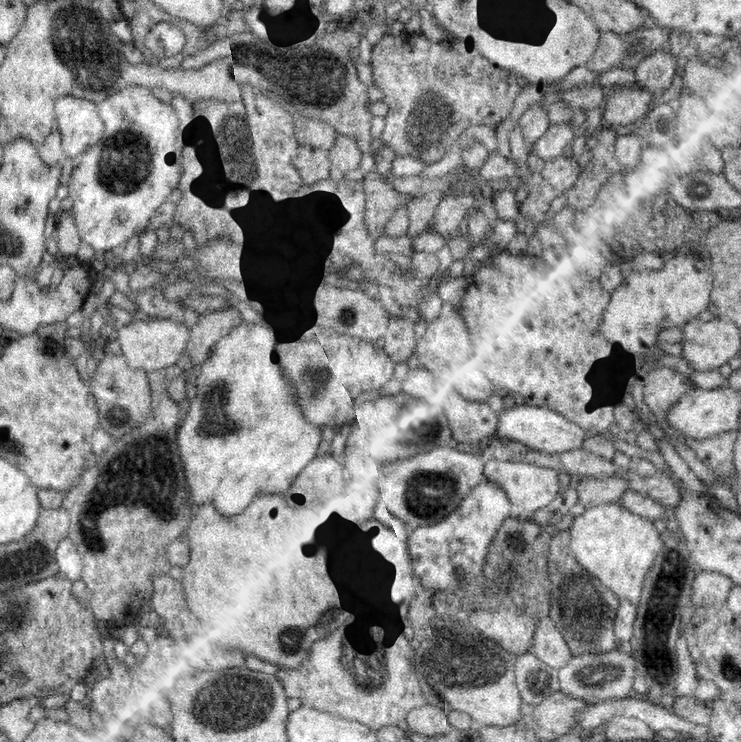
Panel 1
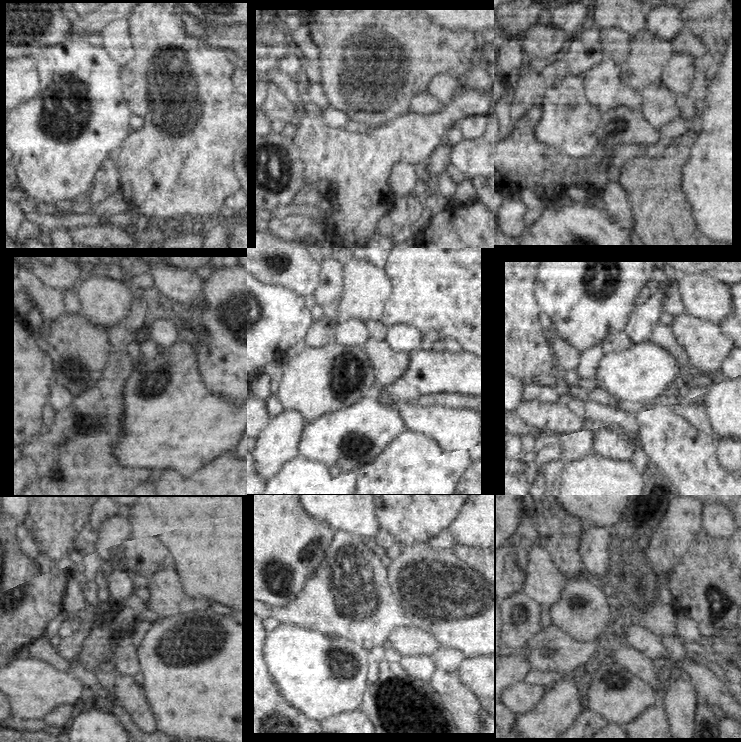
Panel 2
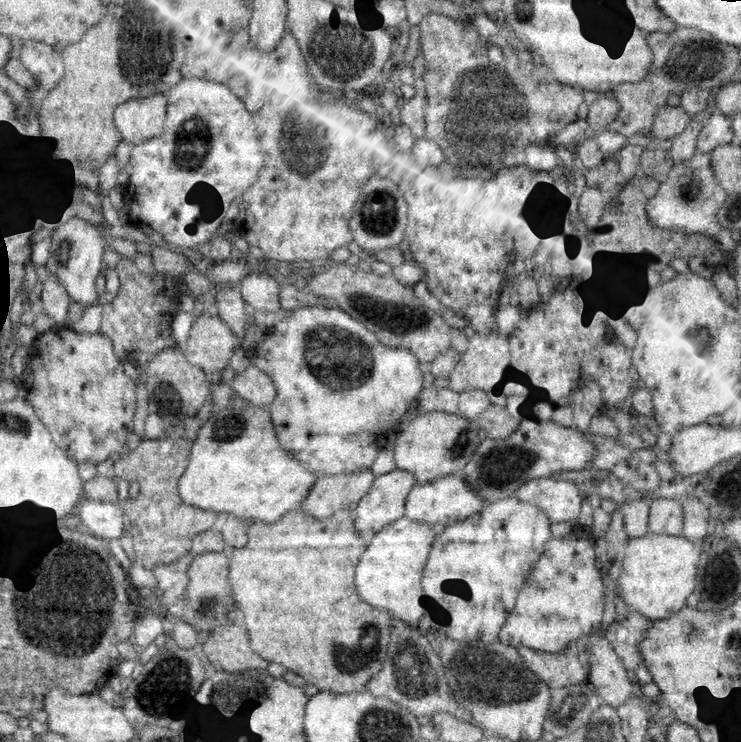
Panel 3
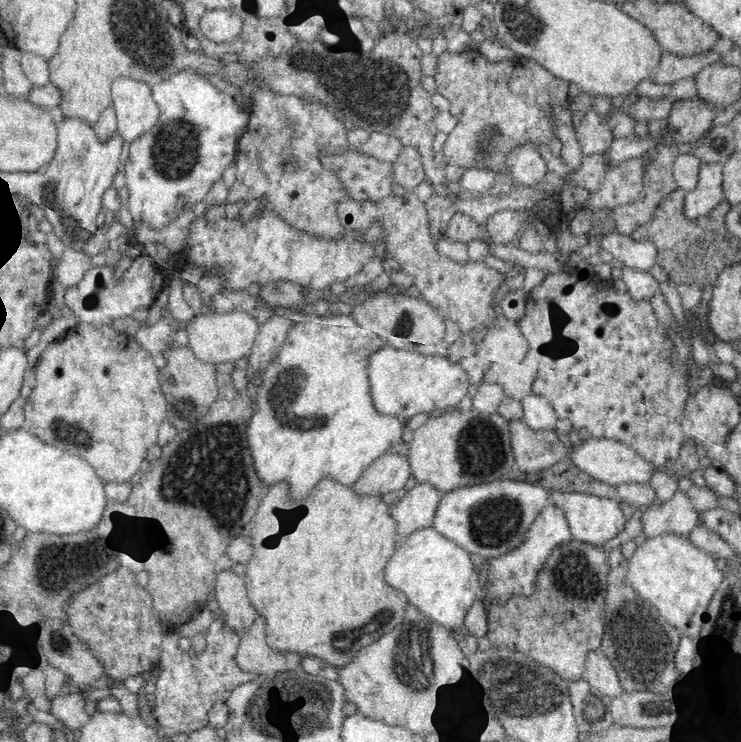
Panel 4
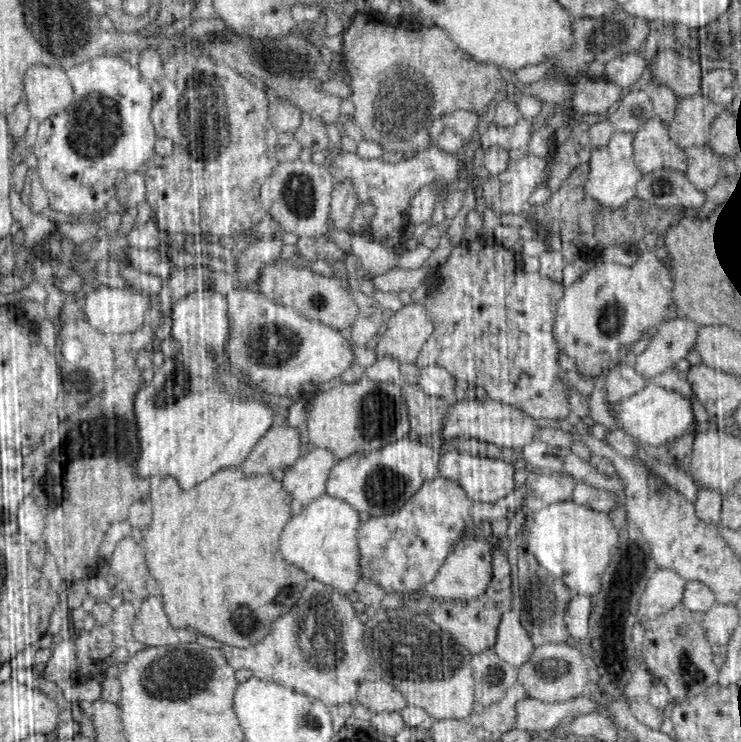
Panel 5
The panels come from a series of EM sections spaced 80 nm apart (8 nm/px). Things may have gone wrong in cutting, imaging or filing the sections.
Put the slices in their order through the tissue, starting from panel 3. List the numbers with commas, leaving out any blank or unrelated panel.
3, 2, 5, 1, 4

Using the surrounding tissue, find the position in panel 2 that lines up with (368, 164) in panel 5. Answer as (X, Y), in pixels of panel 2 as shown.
(346, 135)

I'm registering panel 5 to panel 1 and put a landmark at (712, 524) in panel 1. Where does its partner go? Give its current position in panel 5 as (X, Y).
(674, 522)

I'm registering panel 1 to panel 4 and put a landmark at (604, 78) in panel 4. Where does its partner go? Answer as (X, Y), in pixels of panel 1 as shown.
(546, 63)

